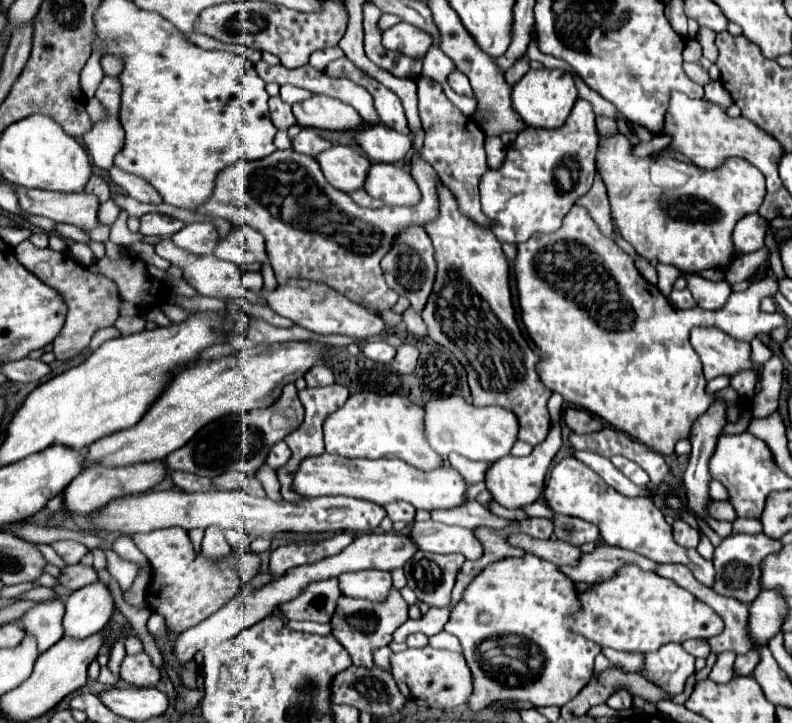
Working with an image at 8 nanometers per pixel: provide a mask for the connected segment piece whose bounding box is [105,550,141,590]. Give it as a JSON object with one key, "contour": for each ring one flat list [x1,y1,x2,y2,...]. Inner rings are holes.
{"contour":[[105,550,105,556,107,556,107,570,109,570,109,574,119,582,121,590,129,590,129,586,135,580,135,576,141,572,141,566,121,558,113,550]]}

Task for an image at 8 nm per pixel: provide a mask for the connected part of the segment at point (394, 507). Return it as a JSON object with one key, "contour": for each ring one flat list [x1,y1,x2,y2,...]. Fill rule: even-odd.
{"contour":[[397,502,397,504,387,504,385,506,387,510,387,516,393,520,393,522,413,522,415,520,415,508,411,504,405,504,405,502]]}

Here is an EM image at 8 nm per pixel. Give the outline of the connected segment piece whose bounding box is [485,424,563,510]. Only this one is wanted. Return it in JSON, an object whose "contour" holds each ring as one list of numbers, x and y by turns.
{"contour":[[555,424,551,426,549,430,549,436,545,442,537,444,533,448,533,452,525,458,515,458,515,456,505,456,505,460,497,460,497,464,493,464,487,472,487,488,493,496,493,500,509,510,517,510,517,508,523,508,527,504,533,504,541,498,543,490,545,490,545,476,547,476,547,470,549,470,549,464,551,460,555,458,555,454,559,452,563,444,563,436,561,436,561,426]]}

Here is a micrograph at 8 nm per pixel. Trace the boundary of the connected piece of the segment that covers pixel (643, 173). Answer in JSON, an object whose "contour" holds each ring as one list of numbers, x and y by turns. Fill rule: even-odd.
{"contour":[[621,132,613,136,599,134,599,150,595,160,597,172,607,188,611,204,611,218,617,232,643,256,647,262,657,260,659,264,671,264,685,272,701,272,705,268,729,268,733,262,733,228,739,218,757,212,765,198,765,178,757,168,745,164,745,160,729,160,721,172,701,172,697,166,687,166,675,160,639,158,633,154,633,144]]}

